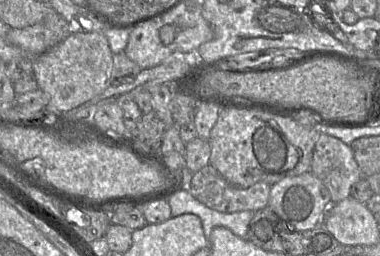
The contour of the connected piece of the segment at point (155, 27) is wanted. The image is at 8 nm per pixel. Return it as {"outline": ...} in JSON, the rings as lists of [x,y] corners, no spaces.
{"outline":[[[161,17],[145,21],[130,30],[125,54],[141,69],[157,66],[174,56],[190,56],[190,54],[174,54],[160,40],[159,30],[164,25]]]}

